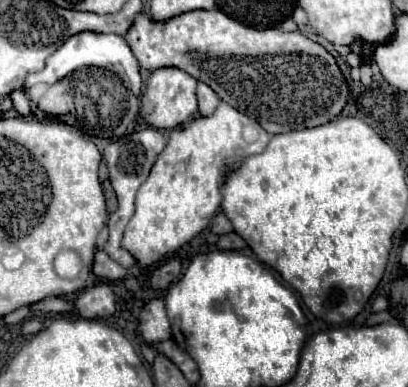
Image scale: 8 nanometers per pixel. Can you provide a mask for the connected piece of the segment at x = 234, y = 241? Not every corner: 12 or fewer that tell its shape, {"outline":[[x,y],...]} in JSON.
{"outline":[[237,233],[219,237],[219,249],[241,249],[247,243]]}

